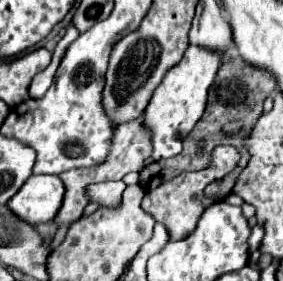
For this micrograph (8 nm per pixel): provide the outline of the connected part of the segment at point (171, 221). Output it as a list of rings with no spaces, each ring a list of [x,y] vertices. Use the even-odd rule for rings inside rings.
[[[231,145],[218,146],[212,152],[212,161],[210,168],[206,170],[200,170],[200,172],[184,172],[168,182],[162,182],[160,186],[156,186],[154,190],[148,190],[144,200],[142,200],[142,206],[144,210],[148,210],[152,214],[152,218],[156,222],[164,222],[168,226],[168,232],[170,232],[170,240],[180,240],[180,238],[186,238],[198,224],[202,212],[214,204],[216,200],[214,198],[206,198],[204,196],[204,188],[214,182],[214,180],[222,179],[222,176],[231,172],[240,160],[240,154],[238,148],[234,148]]]

